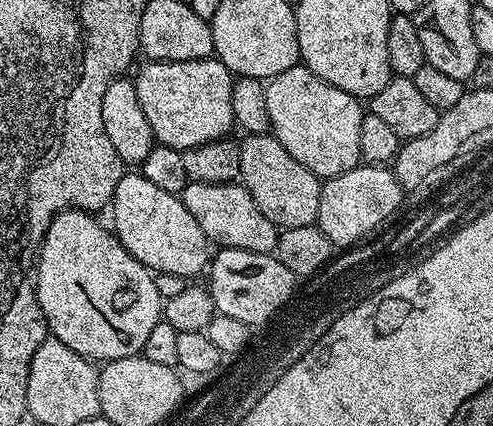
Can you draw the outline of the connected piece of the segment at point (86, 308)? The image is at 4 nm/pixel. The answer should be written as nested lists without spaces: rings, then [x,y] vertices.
[[[66,209],[57,214],[45,239],[41,242],[41,251],[35,270],[37,286],[37,302],[49,324],[49,332],[58,337],[71,351],[88,357],[94,363],[104,363],[136,357],[147,343],[147,335],[151,335],[151,327],[162,320],[163,299],[155,287],[155,276],[146,265],[139,263],[135,255],[123,247],[117,234],[105,229],[97,222],[92,213],[80,209]]]

